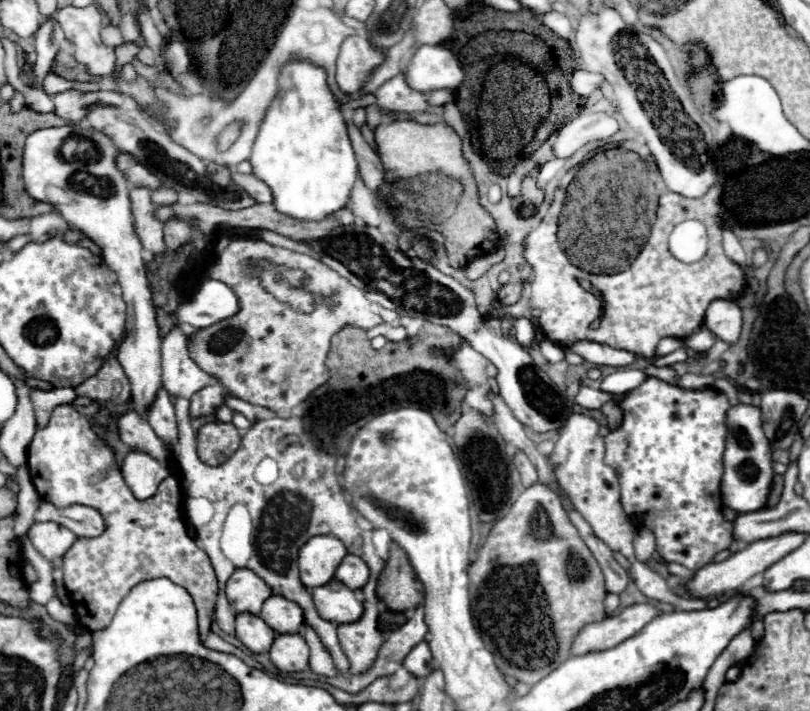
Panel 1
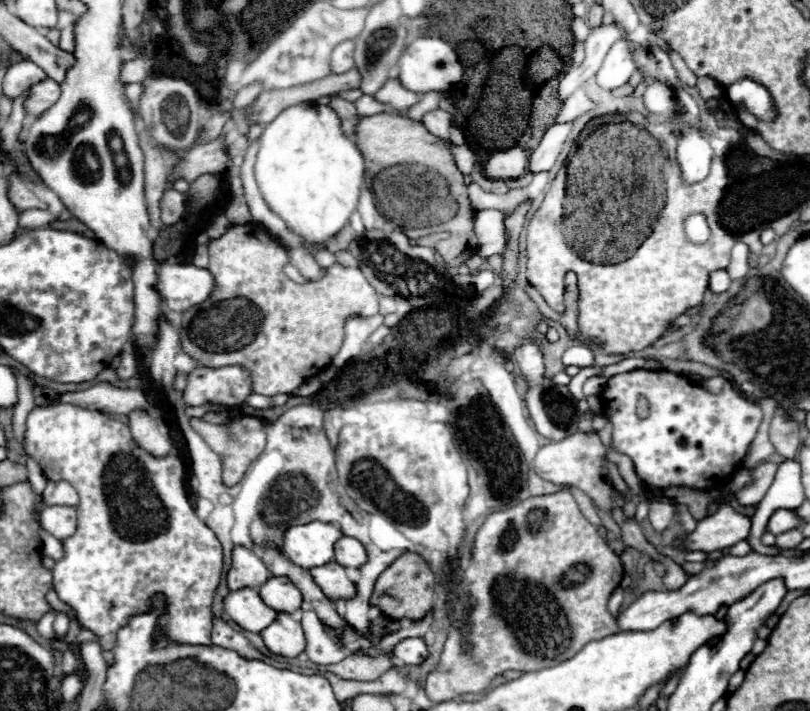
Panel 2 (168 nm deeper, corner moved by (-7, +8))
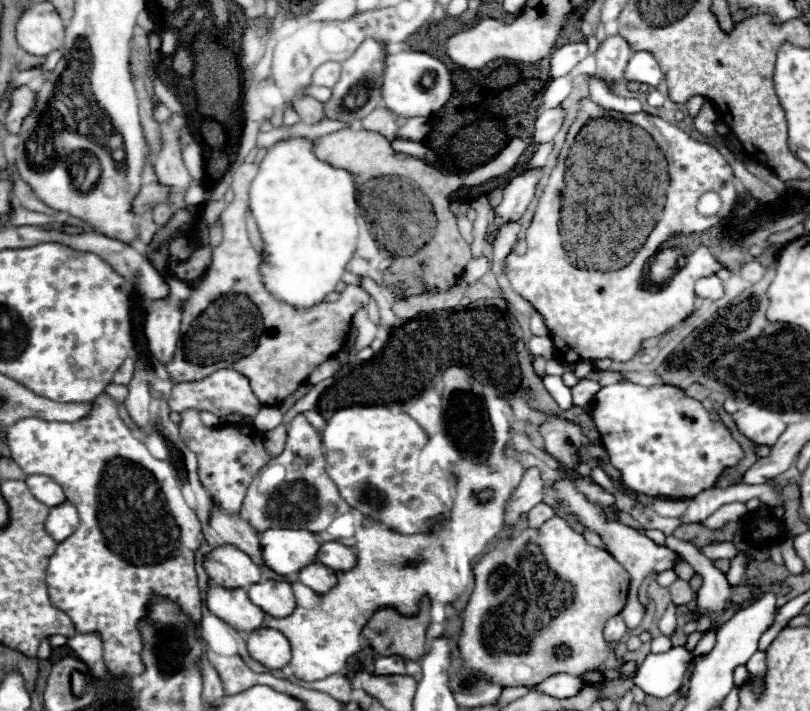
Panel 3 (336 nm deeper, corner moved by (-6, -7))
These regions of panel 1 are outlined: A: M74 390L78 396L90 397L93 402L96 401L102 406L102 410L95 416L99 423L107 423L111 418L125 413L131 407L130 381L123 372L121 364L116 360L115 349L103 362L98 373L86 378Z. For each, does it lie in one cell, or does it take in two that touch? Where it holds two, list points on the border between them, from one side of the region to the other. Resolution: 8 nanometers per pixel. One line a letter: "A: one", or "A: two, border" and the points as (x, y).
A: one

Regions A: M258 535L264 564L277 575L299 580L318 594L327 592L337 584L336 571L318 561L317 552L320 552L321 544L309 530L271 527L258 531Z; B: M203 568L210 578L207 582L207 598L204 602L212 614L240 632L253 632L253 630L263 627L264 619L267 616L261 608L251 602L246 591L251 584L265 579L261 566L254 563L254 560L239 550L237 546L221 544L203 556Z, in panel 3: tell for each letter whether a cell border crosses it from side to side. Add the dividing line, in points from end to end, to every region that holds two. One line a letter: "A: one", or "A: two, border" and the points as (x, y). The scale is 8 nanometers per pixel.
A: two, border (317, 561), (307, 563), (294, 578)
B: two, border (210, 579), (225, 587), (243, 587), (245, 589)

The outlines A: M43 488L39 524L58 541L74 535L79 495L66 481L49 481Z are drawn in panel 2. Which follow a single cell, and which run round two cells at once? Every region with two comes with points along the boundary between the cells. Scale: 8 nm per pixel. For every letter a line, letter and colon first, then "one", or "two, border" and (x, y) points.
A: two, border (42, 506), (63, 504), (75, 508)

